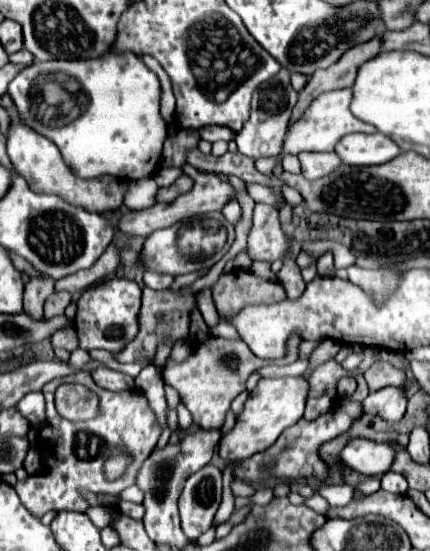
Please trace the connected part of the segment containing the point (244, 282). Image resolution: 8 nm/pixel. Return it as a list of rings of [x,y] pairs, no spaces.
[[[232,270],[220,274],[218,282],[212,286],[212,302],[218,316],[232,316],[250,304],[274,304],[286,300],[280,282],[264,280],[250,270]]]

